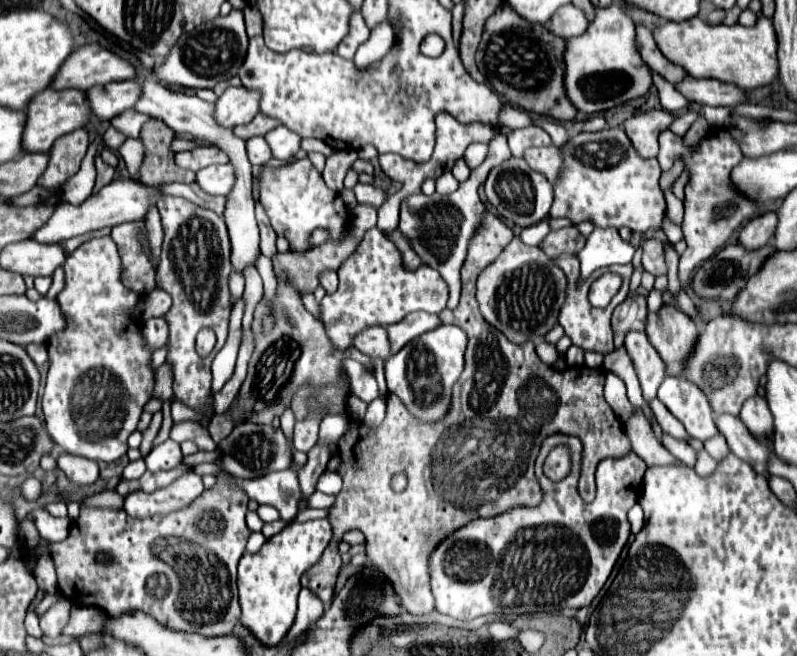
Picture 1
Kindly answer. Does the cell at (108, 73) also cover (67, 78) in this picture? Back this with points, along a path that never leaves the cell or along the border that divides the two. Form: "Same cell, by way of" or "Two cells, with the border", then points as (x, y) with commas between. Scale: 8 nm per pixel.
Same cell, by way of (87, 83)

